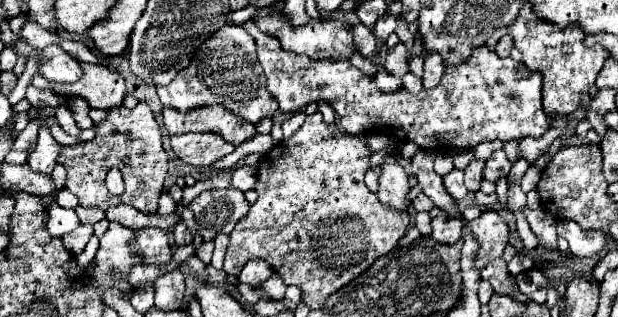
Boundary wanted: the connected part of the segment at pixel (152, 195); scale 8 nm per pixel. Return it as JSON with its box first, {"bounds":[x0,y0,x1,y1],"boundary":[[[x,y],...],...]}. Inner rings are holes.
{"bounds":[58,103,168,213],"boundary":[[[138,103],[134,109],[124,109],[116,107],[108,111],[106,121],[100,125],[100,135],[98,135],[98,125],[96,125],[96,139],[88,143],[78,143],[78,145],[68,145],[62,149],[58,155],[58,163],[62,163],[68,169],[68,191],[72,191],[80,205],[98,205],[102,209],[110,209],[114,205],[126,203],[136,207],[138,211],[144,213],[156,213],[158,209],[158,197],[162,195],[162,185],[168,173],[168,155],[162,149],[162,137],[158,123],[154,121],[152,109],[146,103]],[[110,167],[122,171],[126,191],[120,197],[112,197],[104,185],[104,177]],[[138,183],[144,183],[144,187],[138,187]]]}

